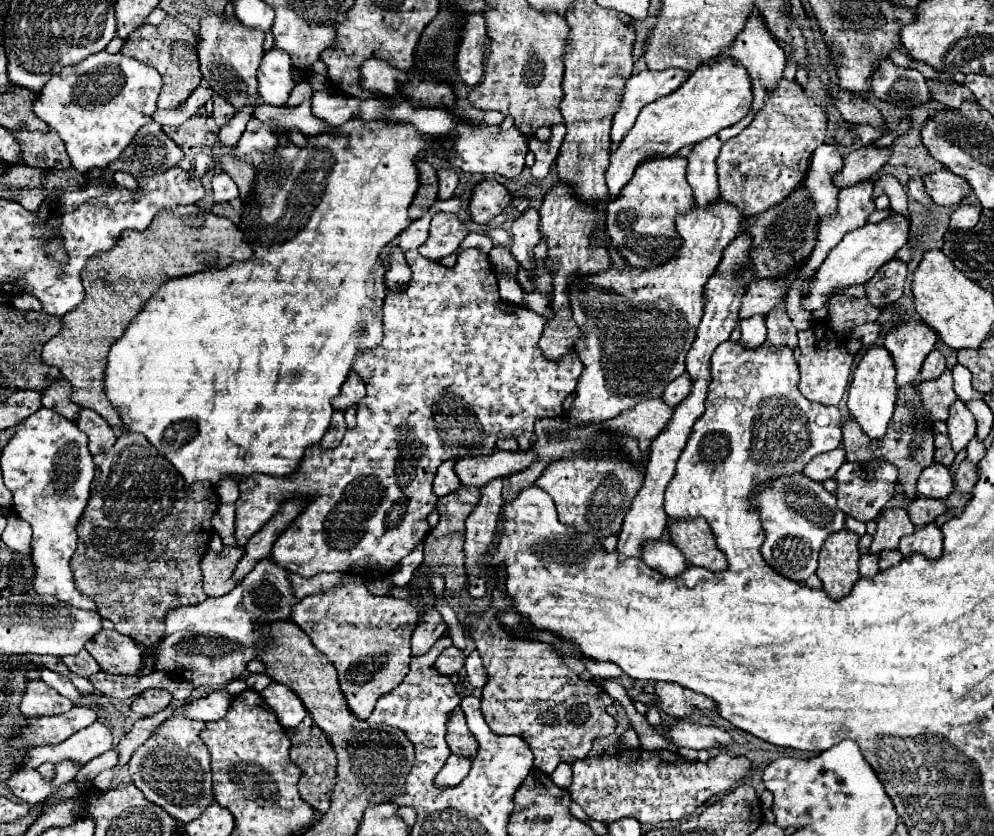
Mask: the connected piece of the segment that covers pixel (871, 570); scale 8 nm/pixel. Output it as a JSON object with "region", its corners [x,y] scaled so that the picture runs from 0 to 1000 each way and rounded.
{"region":[[[869,663],[865,667],[865,689],[877,691],[883,684],[883,665],[879,663]]]}

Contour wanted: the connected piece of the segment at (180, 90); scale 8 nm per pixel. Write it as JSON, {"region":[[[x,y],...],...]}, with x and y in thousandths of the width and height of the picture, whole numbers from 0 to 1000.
{"region":[[[167,19],[165,26],[159,31],[143,29],[141,33],[137,33],[129,43],[129,48],[125,48],[121,65],[129,69],[137,69],[161,86],[165,103],[159,115],[159,129],[181,129],[185,120],[197,108],[197,103],[201,103],[203,89],[201,89],[201,74],[197,65],[195,38],[183,26],[179,26],[175,19]]]}

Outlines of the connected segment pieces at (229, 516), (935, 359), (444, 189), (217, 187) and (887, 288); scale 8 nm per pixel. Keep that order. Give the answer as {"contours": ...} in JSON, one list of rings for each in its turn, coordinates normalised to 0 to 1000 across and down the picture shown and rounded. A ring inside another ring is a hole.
{"contours":[[[[221,603],[219,612],[213,620],[213,632],[223,644],[223,648],[227,653],[237,651],[237,644],[235,644],[235,612],[237,612],[235,603]]],[[[938,419],[928,435],[926,450],[928,455],[942,455],[942,450],[946,450],[950,443],[952,443],[952,428],[944,419]]],[[[443,203],[441,206],[441,218],[443,218],[441,237],[443,239],[455,237],[457,234],[457,227],[461,222],[461,208],[459,208],[459,203]]],[[[225,206],[213,213],[213,227],[215,227],[215,242],[229,242],[241,234],[237,218]]],[[[897,309],[891,313],[875,337],[871,337],[871,356],[879,368],[889,368],[907,354],[911,335],[911,316]]]]}

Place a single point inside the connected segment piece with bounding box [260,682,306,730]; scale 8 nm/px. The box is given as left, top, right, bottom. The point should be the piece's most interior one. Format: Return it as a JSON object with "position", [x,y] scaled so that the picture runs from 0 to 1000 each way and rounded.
{"position":[292,850]}

